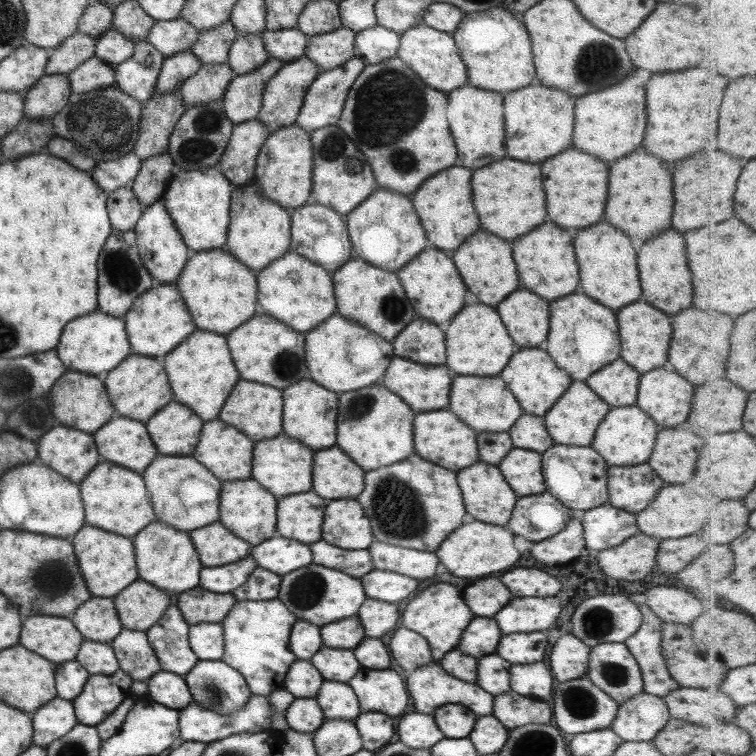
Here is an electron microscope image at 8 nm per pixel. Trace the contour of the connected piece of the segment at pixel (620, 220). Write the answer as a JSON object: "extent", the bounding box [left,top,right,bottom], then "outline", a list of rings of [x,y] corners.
{"extent":[605,148,673,242],"outline":[[[637,148],[633,154],[615,160],[613,166],[609,168],[607,184],[609,194],[605,204],[605,220],[615,228],[623,230],[625,236],[637,238],[641,242],[653,238],[657,230],[667,230],[673,206],[671,170],[673,164],[649,156],[643,148]]]}

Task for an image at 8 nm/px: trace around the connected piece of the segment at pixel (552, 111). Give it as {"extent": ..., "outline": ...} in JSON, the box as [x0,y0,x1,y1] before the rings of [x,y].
{"extent":[502,83,574,164],"outline":[[[533,83],[505,93],[502,104],[505,156],[535,164],[571,146],[574,124],[574,99],[571,95]]]}

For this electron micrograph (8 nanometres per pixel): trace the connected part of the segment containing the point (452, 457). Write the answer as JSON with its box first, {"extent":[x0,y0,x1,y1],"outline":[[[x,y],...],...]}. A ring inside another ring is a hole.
{"extent":[413,410,477,472],"outline":[[[449,410],[415,414],[413,444],[415,444],[415,453],[423,460],[439,464],[441,468],[455,470],[455,472],[461,468],[468,468],[477,462],[475,432],[471,428],[467,428],[465,424],[461,424],[461,420],[457,420]]]}

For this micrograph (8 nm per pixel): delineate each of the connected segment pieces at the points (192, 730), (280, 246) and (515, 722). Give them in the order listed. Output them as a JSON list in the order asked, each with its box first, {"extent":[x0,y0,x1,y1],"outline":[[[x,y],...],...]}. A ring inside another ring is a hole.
[{"extent":[178,693,271,743],"outline":[[[251,693],[245,706],[231,712],[229,715],[221,715],[209,709],[201,707],[197,703],[189,703],[178,711],[179,736],[183,742],[211,743],[221,740],[226,736],[240,733],[256,733],[267,731],[271,727],[271,703],[266,696]]]},{"extent":[224,185,290,273],"outline":[[[255,185],[233,186],[229,204],[229,226],[224,250],[254,273],[284,255],[290,244],[289,210],[267,199]]]},{"extent":[492,690,552,731],"outline":[[[509,690],[493,695],[492,715],[510,731],[529,723],[548,724],[552,712],[544,701],[536,701]]]}]

